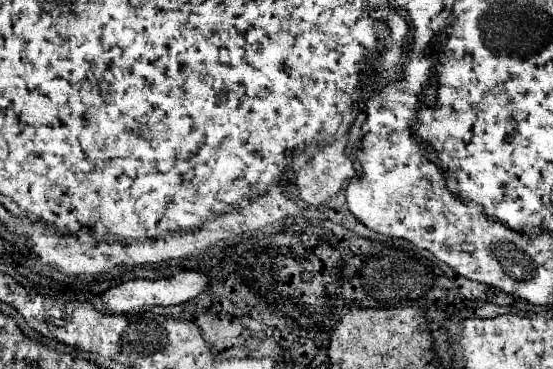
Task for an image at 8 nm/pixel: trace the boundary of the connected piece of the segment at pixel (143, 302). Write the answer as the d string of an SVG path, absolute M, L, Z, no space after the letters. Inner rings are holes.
M180 272L172 278L164 278L164 280L130 280L130 282L122 282L114 288L108 288L104 294L100 294L102 302L106 304L106 308L114 314L128 314L128 312L138 312L142 308L150 308L150 306L172 306L172 304L182 304L188 302L192 298L196 298L200 292L206 290L206 286L210 284L208 276L200 274L200 272Z

